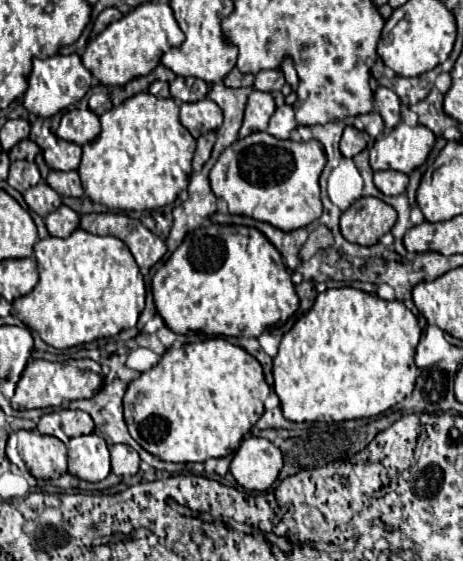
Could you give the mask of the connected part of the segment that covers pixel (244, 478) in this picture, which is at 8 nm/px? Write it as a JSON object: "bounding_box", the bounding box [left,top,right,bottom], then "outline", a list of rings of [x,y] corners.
{"bounding_box":[229,438,283,492],"outline":[[[245,438],[233,454],[229,472],[246,491],[265,492],[273,486],[283,466],[279,448],[265,438]]]}

